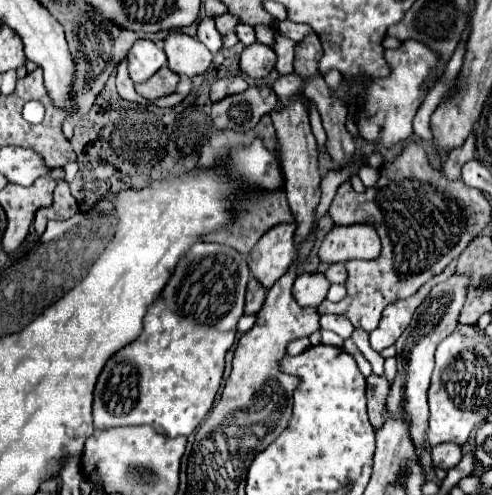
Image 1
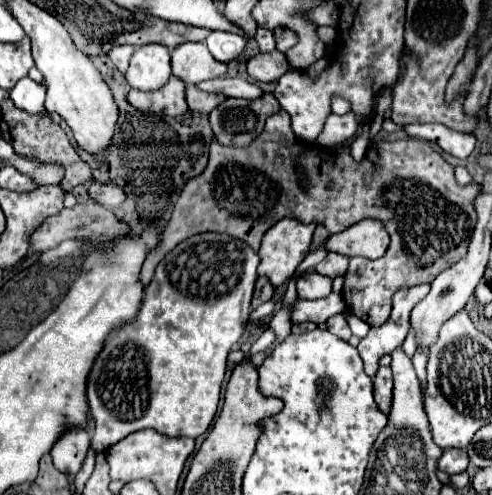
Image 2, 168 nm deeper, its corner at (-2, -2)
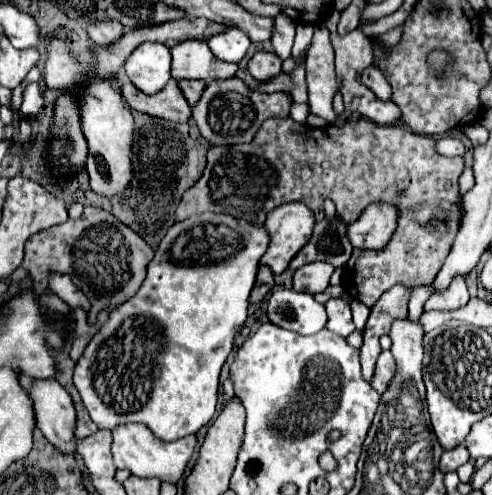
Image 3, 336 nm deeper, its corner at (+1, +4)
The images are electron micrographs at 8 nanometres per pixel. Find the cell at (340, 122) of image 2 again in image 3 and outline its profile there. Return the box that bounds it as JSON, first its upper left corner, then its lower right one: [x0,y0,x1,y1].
[305,25,339,125]

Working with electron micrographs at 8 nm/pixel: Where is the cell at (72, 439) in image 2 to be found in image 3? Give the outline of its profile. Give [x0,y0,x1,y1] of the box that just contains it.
[21,377,75,455]

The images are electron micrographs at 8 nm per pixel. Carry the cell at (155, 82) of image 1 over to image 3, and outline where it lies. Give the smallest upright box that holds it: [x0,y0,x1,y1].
[121,79,191,123]

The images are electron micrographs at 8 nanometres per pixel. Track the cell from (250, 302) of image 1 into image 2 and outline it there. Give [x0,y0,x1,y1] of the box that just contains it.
[252,277,274,309]

